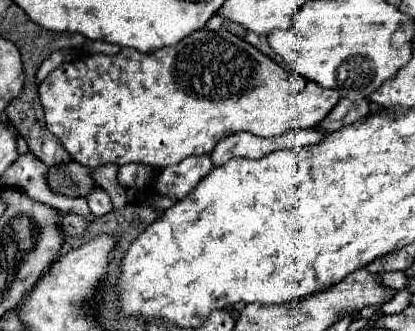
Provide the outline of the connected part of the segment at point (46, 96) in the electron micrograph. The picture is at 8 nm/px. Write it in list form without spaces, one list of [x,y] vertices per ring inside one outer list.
[[[199,29],[179,41],[179,45],[169,45],[153,55],[133,49],[121,49],[117,55],[81,55],[53,69],[41,83],[39,97],[45,109],[47,129],[63,143],[73,161],[91,169],[109,163],[145,163],[163,169],[177,165],[185,157],[211,153],[231,133],[247,131],[259,137],[273,137],[291,129],[311,129],[339,101],[335,89],[325,89],[315,85],[315,81],[281,69],[275,61],[229,31],[209,29]]]

